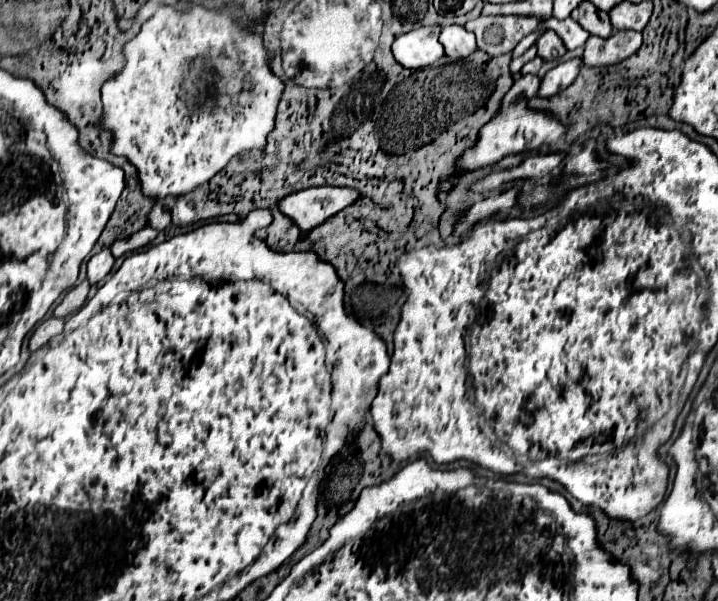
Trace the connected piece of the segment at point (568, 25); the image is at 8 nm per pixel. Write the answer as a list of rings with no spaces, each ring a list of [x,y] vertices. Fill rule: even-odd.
[[[551,17],[549,21],[541,23],[541,27],[539,27],[539,31],[545,31],[545,29],[553,29],[563,39],[563,43],[569,51],[583,47],[585,41],[589,39],[589,33],[579,23],[575,23],[571,17],[567,17],[567,19]]]

